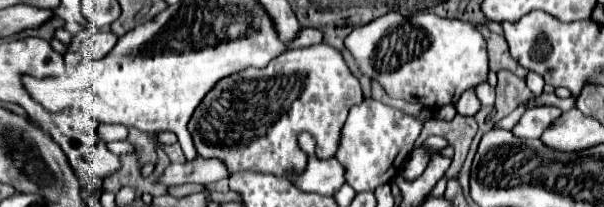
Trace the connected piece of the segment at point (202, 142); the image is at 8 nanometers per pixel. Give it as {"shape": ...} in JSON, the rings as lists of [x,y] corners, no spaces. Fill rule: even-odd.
{"shape":[[[325,43],[285,51],[277,59],[269,61],[267,67],[247,67],[237,75],[227,75],[205,95],[199,103],[197,111],[189,121],[189,133],[195,141],[197,153],[201,157],[219,157],[227,163],[229,173],[235,171],[257,171],[257,173],[273,173],[277,177],[285,177],[287,171],[303,171],[307,163],[307,153],[299,147],[299,135],[303,131],[311,133],[317,141],[315,155],[321,159],[333,157],[339,145],[339,131],[347,119],[347,113],[353,105],[361,103],[363,91],[359,81],[347,69],[341,53]]]}

